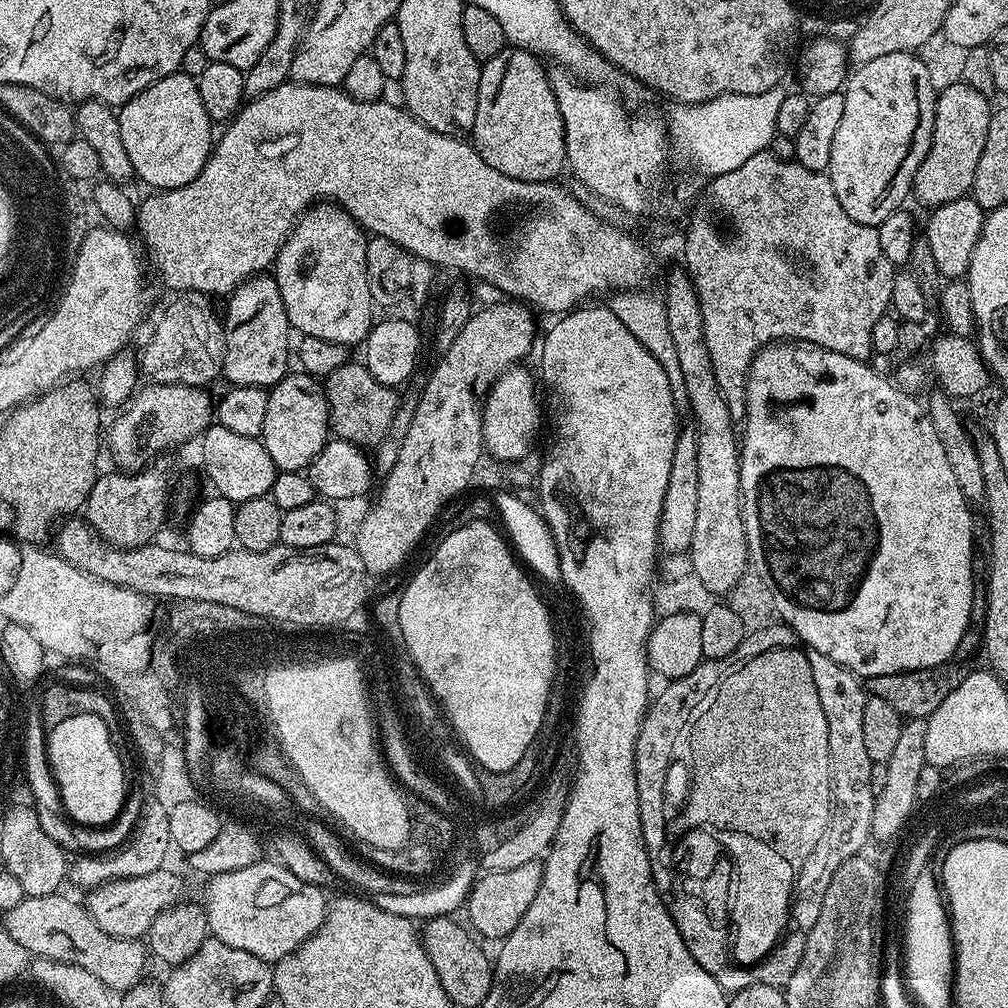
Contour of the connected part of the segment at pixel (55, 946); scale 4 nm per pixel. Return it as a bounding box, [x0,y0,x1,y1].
[2,895,145,994]

